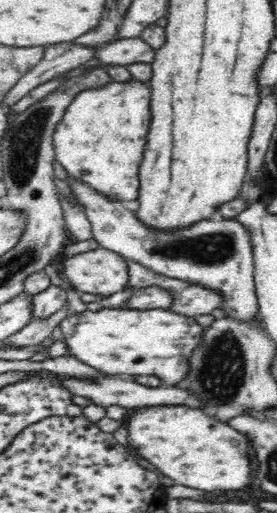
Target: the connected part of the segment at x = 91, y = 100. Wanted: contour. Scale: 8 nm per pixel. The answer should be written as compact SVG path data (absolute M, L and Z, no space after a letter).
M132 77L78 93L53 132L56 159L67 174L113 201L138 199L138 169L152 118L151 96L149 84Z

